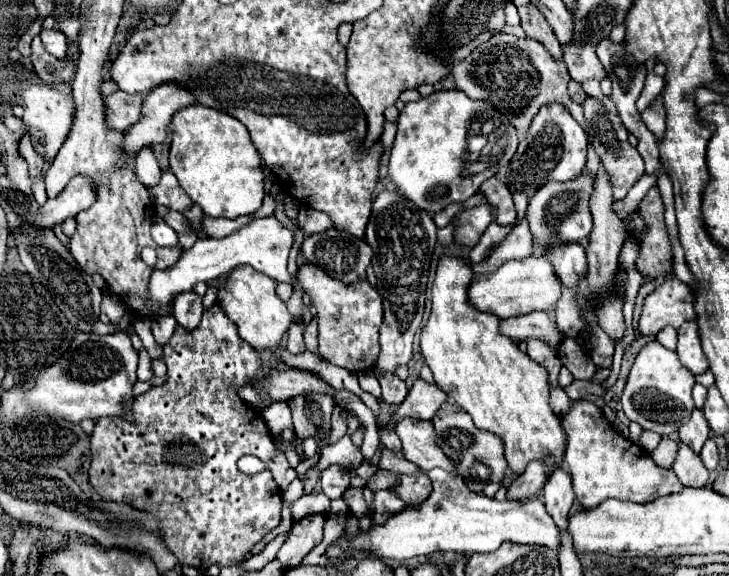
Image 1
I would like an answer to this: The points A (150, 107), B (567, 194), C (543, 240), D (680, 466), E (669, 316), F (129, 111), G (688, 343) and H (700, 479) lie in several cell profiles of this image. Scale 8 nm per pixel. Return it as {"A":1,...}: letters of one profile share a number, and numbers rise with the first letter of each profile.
{"A":1,"B":2,"C":2,"D":3,"E":4,"F":5,"G":6,"H":3}

